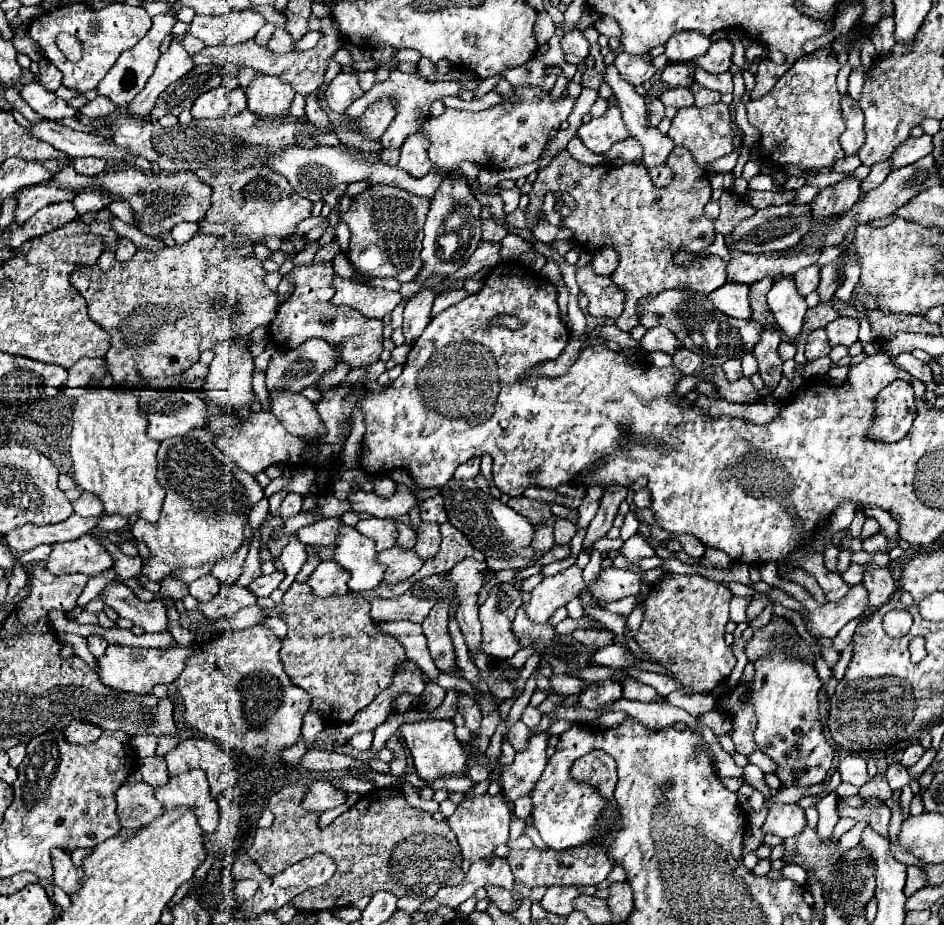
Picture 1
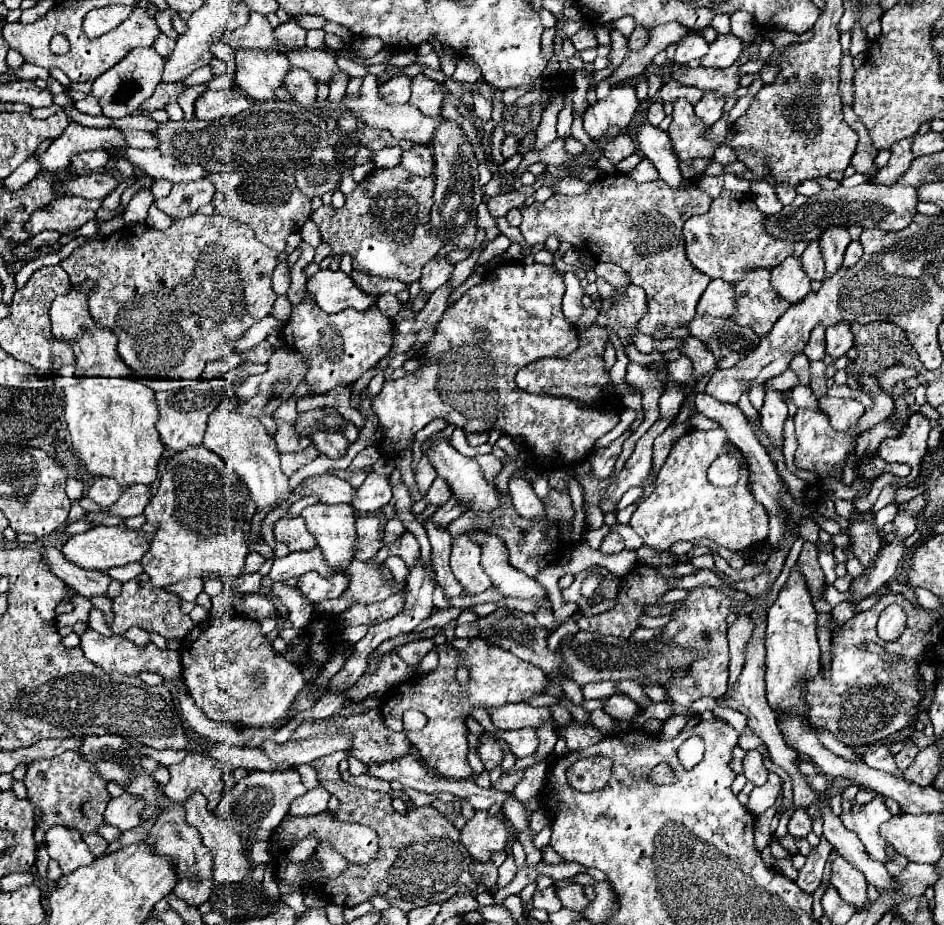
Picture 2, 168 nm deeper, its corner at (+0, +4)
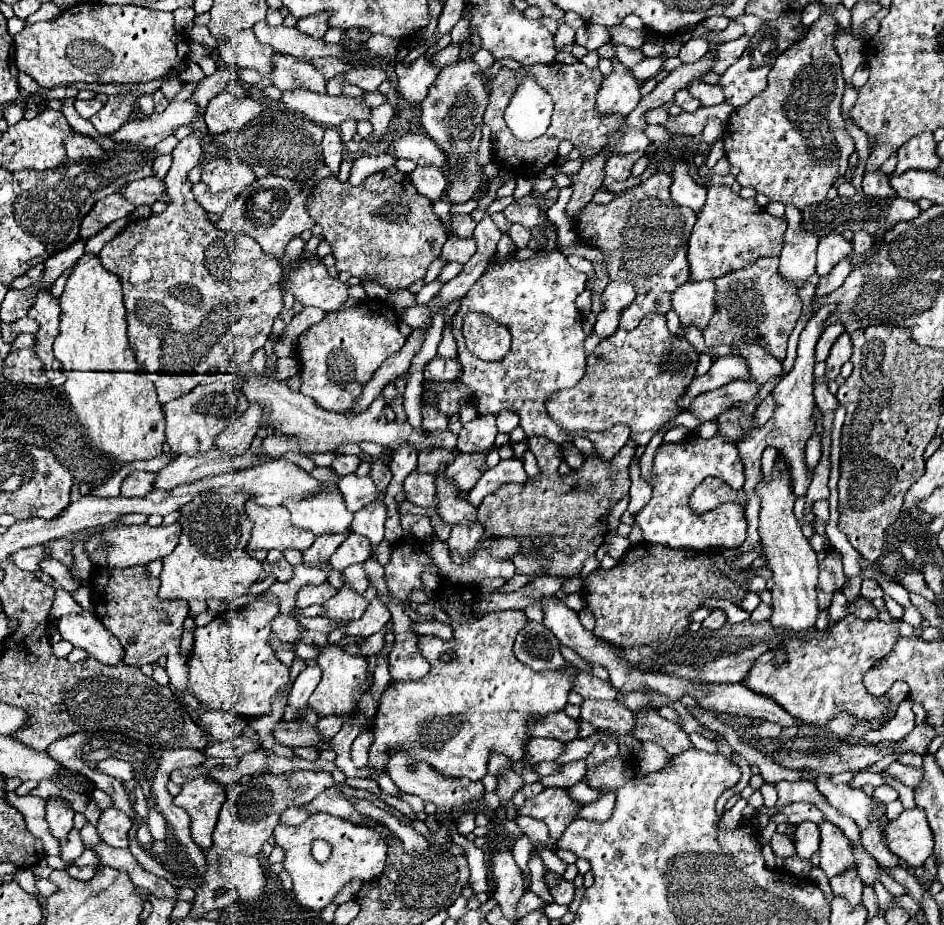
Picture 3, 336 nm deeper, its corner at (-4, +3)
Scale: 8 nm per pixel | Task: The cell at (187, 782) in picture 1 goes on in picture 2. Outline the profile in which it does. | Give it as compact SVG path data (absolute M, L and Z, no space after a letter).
M190 794L190 798L186 798L184 802L180 802L184 812L186 812L186 822L190 826L194 826L200 836L202 836L202 842L204 846L212 852L212 858L214 858L214 866L212 866L212 878L214 882L222 882L222 884L234 884L234 882L240 882L248 876L248 866L250 862L246 860L244 852L242 852L242 842L240 842L240 836L230 830L230 826L226 826L226 822L222 822L222 818L218 818L216 812L208 810L206 806L206 798L204 794Z

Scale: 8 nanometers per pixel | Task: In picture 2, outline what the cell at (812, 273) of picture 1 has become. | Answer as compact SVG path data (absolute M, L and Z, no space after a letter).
M810 242L810 246L802 254L802 270L810 280L824 280L824 260L818 248L818 242Z

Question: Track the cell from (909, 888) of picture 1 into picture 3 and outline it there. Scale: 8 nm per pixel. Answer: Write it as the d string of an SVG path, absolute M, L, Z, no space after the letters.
M870 819L870 827L862 829L860 831L860 837L862 837L862 847L886 869L892 869L892 867L898 867L898 857L886 847L884 839L882 839L882 831L878 827L878 821L876 819Z

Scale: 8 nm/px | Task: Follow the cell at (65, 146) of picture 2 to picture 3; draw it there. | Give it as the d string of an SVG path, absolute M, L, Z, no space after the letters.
M192 99L172 101L162 113L152 113L142 121L128 121L120 131L112 135L112 139L116 143L126 141L132 145L140 145L144 149L152 149L156 143L172 135L178 127L194 123L198 115L200 107Z

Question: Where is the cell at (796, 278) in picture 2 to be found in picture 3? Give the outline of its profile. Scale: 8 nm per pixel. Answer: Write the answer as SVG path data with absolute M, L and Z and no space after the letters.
M786 207L786 219L788 229L780 251L780 275L794 285L802 285L814 273L818 235L802 229L802 213L796 207Z

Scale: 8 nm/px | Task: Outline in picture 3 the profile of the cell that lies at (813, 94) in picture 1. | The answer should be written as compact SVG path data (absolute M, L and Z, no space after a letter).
M822 15L806 37L778 55L768 87L750 103L736 107L724 131L724 151L730 165L740 167L736 181L754 187L770 201L794 205L800 211L826 199L836 179L846 175L854 139L840 115L844 79L834 49L836 19Z

